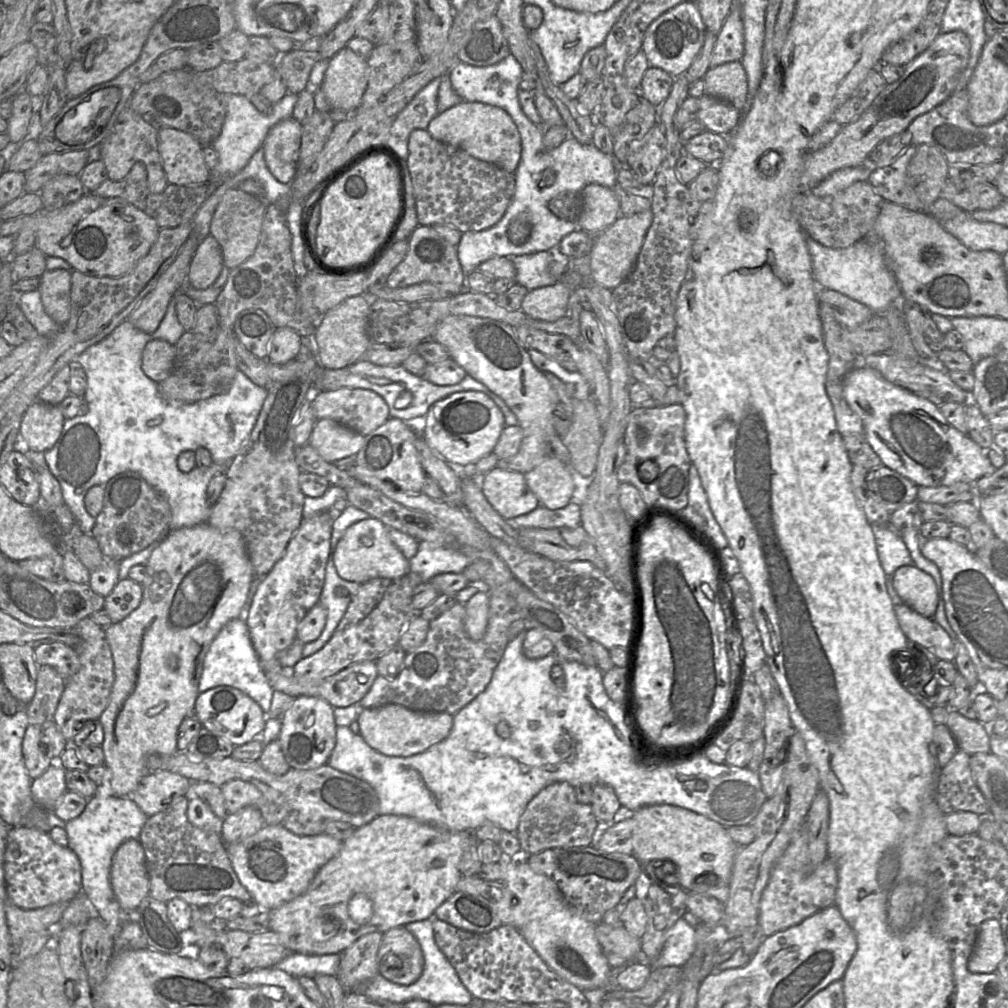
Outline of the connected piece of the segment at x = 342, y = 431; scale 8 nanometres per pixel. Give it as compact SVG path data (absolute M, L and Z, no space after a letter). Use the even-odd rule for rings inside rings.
M318 419L308 444L327 462L356 455L364 442L364 436L332 419Z

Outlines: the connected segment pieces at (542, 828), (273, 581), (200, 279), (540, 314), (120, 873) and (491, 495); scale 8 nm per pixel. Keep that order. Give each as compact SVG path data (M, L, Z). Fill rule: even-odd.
M554 782L543 788L528 803L515 835L522 853L532 855L551 848L589 846L596 839L601 827L591 804L578 801L574 786L568 782Z
M329 511L303 519L284 553L257 588L246 626L263 672L280 670L278 654L294 642L299 623L319 601L330 551L332 524Z
M208 235L200 241L190 262L187 284L196 290L212 286L224 266L222 251L217 240Z
M565 281L554 285L537 288L525 296L521 310L537 320L554 322L568 315L571 290Z
M139 839L122 843L112 858L111 885L121 908L132 914L149 895L149 876Z
M495 467L480 478L483 494L505 520L528 514L540 506L524 474Z

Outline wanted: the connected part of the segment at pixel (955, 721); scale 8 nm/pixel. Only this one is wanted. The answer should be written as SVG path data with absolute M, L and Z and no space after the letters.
M950 709L944 723L953 734L958 749L972 756L990 752L990 728L978 720L962 716L957 709Z

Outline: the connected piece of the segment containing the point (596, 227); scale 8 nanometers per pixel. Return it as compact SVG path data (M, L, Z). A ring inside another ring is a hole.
M588 184L581 192L578 229L597 235L612 225L621 215L620 201L614 188Z

